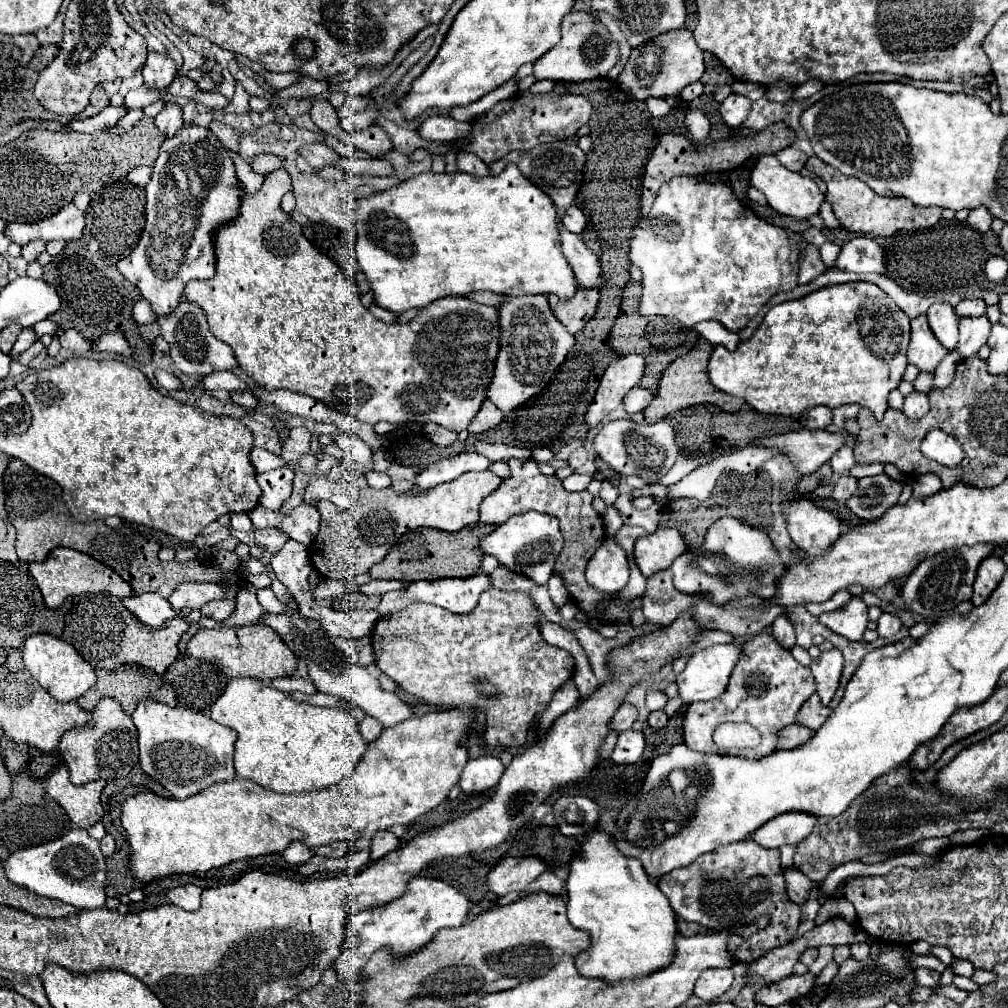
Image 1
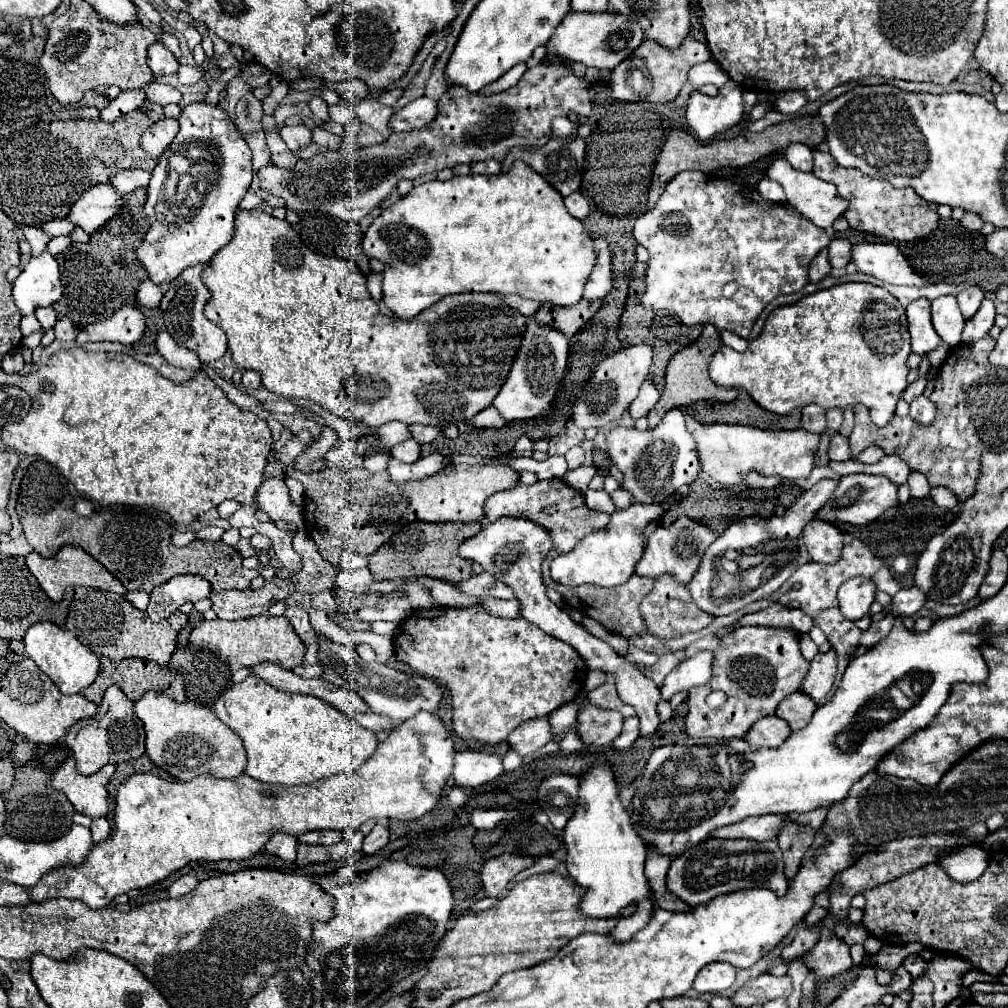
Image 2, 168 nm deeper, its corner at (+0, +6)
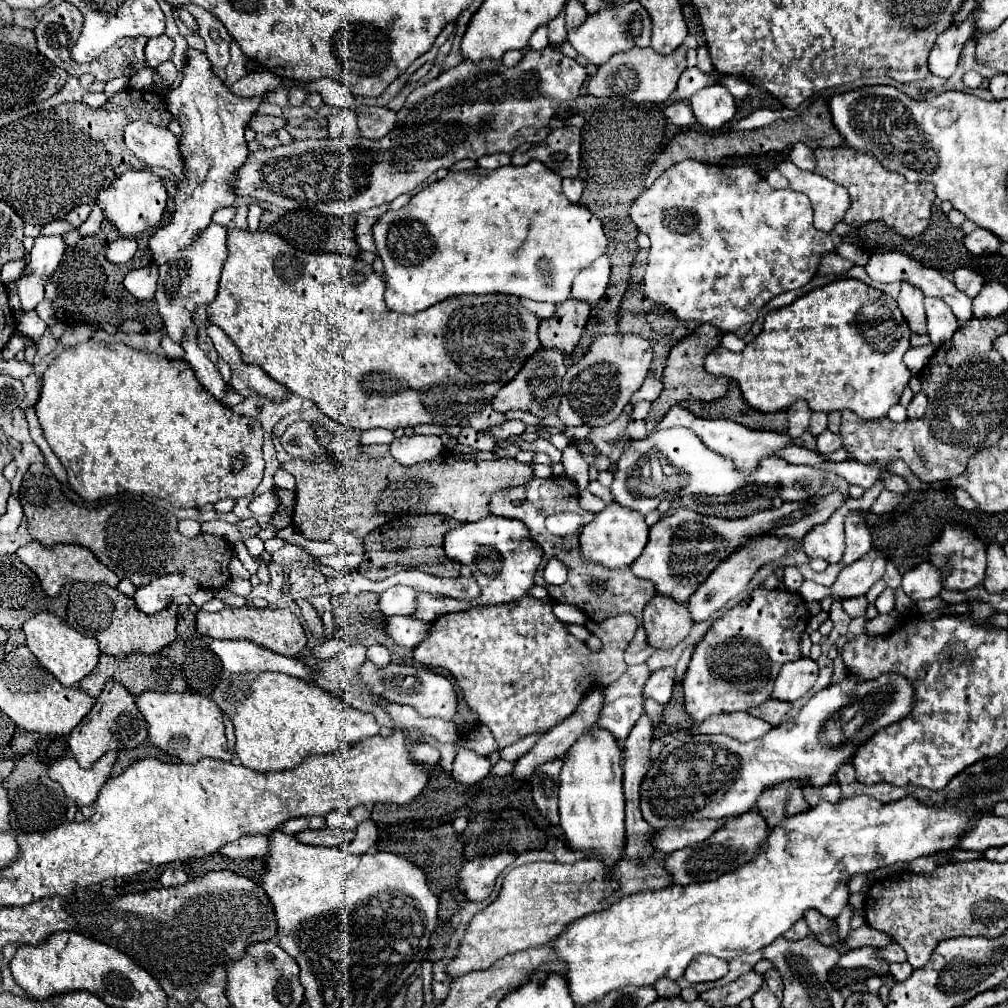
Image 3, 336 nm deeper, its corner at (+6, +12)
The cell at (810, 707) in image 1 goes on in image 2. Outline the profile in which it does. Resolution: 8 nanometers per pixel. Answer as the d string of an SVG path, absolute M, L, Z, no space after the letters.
M795 692L779 704L777 716L787 720L793 730L799 730L811 722L811 716L815 710L817 710L817 704L811 700L811 696L805 696L803 692Z

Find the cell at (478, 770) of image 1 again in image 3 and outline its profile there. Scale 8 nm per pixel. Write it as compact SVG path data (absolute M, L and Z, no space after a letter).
M459 748L451 774L461 784L477 784L489 774L489 770L491 770L491 762L485 756L473 750Z

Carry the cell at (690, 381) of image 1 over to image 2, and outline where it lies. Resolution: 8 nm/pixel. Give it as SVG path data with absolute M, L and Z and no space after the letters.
M707 324L701 332L701 336L685 346L683 350L679 350L671 360L669 360L669 366L667 366L667 372L665 372L665 386L663 386L663 392L661 392L661 398L659 402L649 410L647 414L647 420L649 420L649 426L653 428L667 410L671 408L677 408L677 406L687 406L687 404L693 404L697 400L715 400L715 402L733 402L737 398L737 388L723 388L723 386L717 386L709 374L707 374L707 366L711 362L711 356L719 350L721 346L721 338L719 338L719 330L711 324Z

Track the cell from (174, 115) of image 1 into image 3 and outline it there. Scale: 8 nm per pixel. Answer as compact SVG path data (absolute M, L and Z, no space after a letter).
M145 120L131 122L125 128L127 148L149 168L163 168L177 180L183 180L183 158L179 150L179 138L167 128L153 126Z

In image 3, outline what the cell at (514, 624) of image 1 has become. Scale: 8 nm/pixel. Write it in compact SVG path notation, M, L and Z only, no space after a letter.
M521 598L509 604L479 606L467 612L453 612L437 618L431 624L431 634L413 650L413 658L423 666L445 668L463 692L463 698L471 710L477 712L479 720L489 726L499 748L505 748L529 734L547 732L565 718L569 718L581 698L595 686L603 688L615 682L625 672L623 654L635 630L639 626L633 614L621 614L609 618L599 626L599 638L603 642L599 652L591 652L585 642L577 640L567 632L565 624L553 616L553 602L549 598Z

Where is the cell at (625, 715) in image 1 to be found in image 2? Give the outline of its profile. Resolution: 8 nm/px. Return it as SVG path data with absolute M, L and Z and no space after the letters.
M583 698L583 702L579 704L577 732L589 746L609 746L621 734L623 720L625 718L621 712L601 710L587 704L587 698Z

